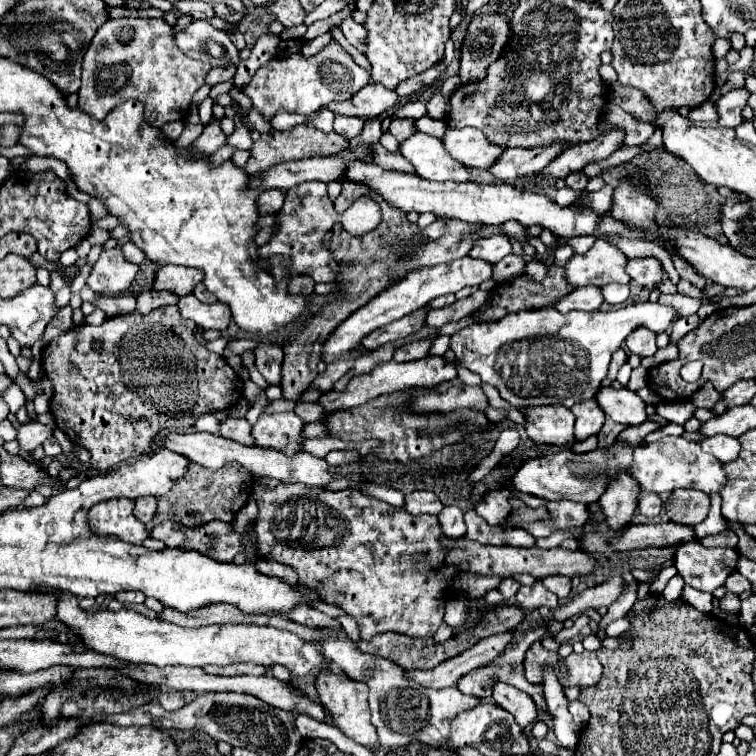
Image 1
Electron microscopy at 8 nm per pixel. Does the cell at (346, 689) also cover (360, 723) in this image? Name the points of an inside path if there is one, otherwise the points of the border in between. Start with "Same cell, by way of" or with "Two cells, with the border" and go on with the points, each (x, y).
Same cell, by way of (352, 707)

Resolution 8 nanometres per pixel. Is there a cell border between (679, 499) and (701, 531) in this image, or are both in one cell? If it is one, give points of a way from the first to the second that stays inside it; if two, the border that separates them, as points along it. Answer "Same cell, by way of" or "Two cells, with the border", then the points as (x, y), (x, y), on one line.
Two cells, with the border (691, 526), (697, 525), (707, 518), (709, 509), (711, 507), (710, 495)

